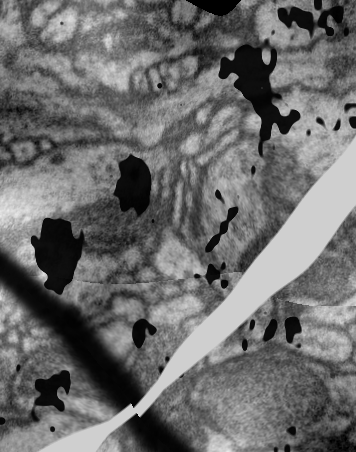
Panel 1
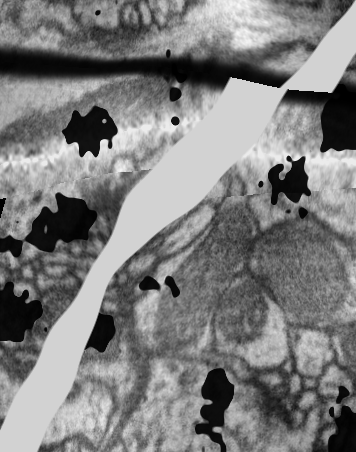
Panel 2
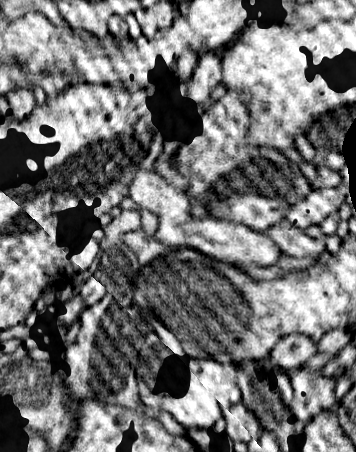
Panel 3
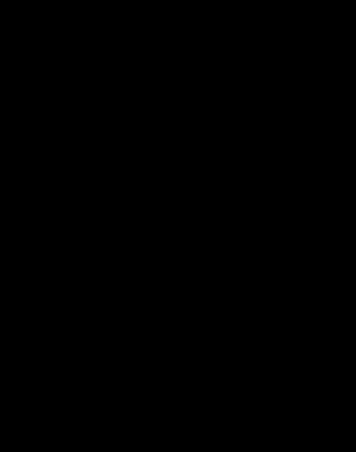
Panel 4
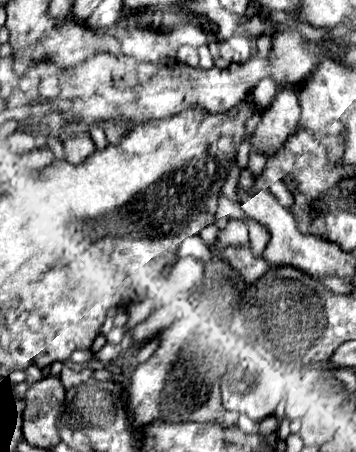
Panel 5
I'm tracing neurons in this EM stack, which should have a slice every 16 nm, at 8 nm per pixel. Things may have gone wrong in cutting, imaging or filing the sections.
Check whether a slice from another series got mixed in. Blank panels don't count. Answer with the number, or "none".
none

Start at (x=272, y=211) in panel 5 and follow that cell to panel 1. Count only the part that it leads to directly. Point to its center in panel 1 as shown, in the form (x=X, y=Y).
(x=331, y=345)

